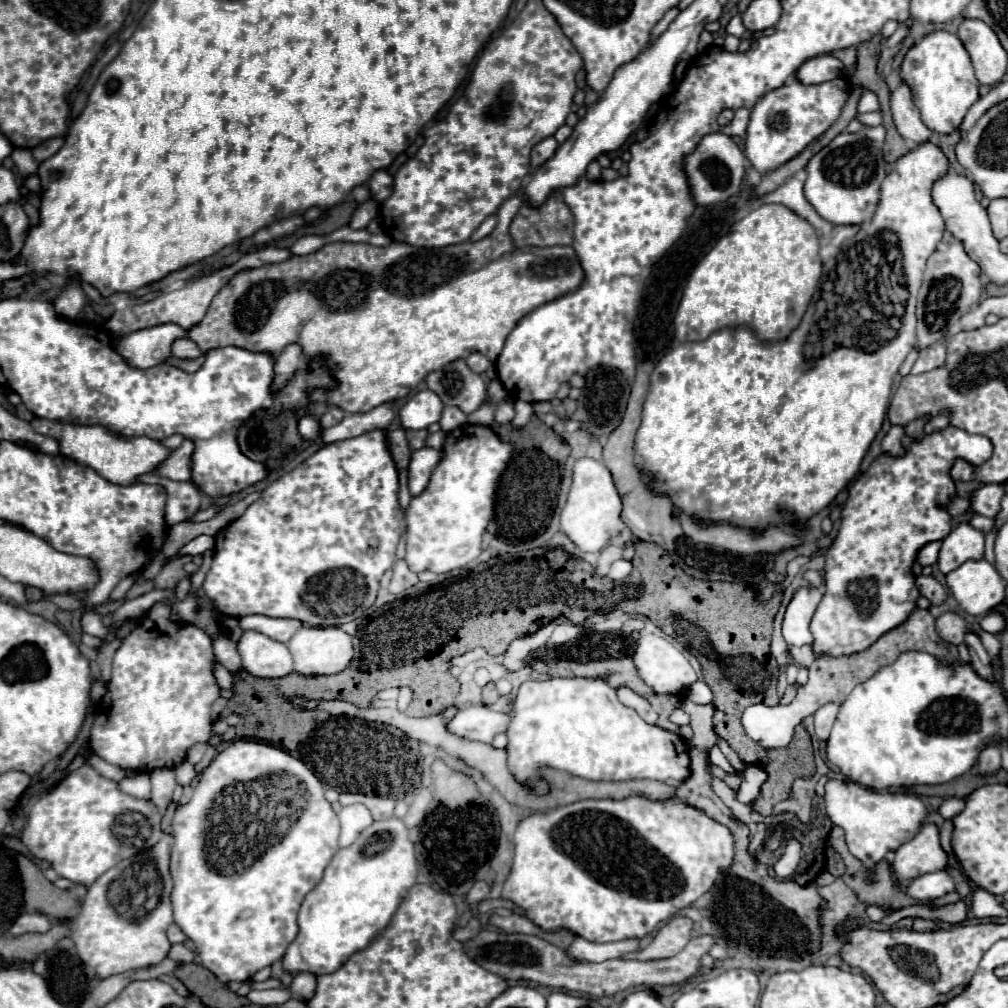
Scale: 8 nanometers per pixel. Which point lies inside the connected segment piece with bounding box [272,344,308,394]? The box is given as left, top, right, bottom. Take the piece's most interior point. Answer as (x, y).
(291, 360)

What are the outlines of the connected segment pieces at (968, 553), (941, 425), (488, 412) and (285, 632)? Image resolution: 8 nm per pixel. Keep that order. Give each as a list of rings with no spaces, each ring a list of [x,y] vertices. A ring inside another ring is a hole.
[[[958,524],[942,540],[942,548],[938,554],[938,568],[942,574],[948,574],[954,568],[958,568],[958,564],[982,556],[984,556],[984,534],[972,528],[970,524]]]
[[[942,412],[942,416],[934,416],[926,426],[924,426],[924,432],[926,434],[934,434],[934,432],[944,432],[946,426],[948,426],[950,418],[946,416],[946,412]]]
[[[486,402],[482,404],[476,412],[472,412],[468,416],[468,424],[480,424],[480,426],[490,426],[492,420],[494,420],[494,412],[496,412],[496,406]]]
[[[250,614],[250,616],[240,618],[240,628],[266,634],[266,636],[286,644],[296,634],[296,630],[302,628],[302,622],[300,620],[286,620],[286,618],[270,618],[270,616]]]

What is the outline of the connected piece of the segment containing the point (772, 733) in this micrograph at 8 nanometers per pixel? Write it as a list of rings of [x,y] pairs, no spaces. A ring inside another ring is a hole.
[[[916,608],[904,624],[900,624],[894,630],[890,630],[876,644],[872,644],[866,652],[858,652],[854,656],[840,656],[840,658],[816,658],[816,662],[810,666],[810,680],[808,680],[808,684],[800,686],[796,698],[790,704],[774,706],[774,708],[772,706],[764,706],[764,704],[756,704],[756,706],[750,706],[750,708],[744,710],[742,724],[744,724],[746,734],[752,740],[764,744],[770,750],[772,748],[784,748],[786,744],[790,744],[794,728],[806,716],[812,716],[818,708],[822,708],[828,702],[842,704],[846,700],[846,696],[858,684],[870,680],[880,668],[894,664],[898,660],[898,656],[904,654],[904,652],[910,652],[910,650],[912,652],[928,652],[928,654],[932,654],[934,658],[938,658],[944,664],[956,664],[952,654],[950,654],[950,650],[946,648],[946,644],[938,636],[934,622],[936,622],[936,618],[928,610]]]

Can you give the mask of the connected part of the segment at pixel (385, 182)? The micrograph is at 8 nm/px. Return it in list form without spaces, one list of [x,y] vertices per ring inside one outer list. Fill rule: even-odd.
[[[386,170],[374,172],[374,176],[372,176],[370,182],[368,182],[368,188],[370,188],[370,192],[372,192],[372,198],[374,198],[376,202],[384,202],[386,198],[390,198],[390,194],[392,194],[392,184],[394,184],[394,180],[392,180],[392,176],[390,176]]]

